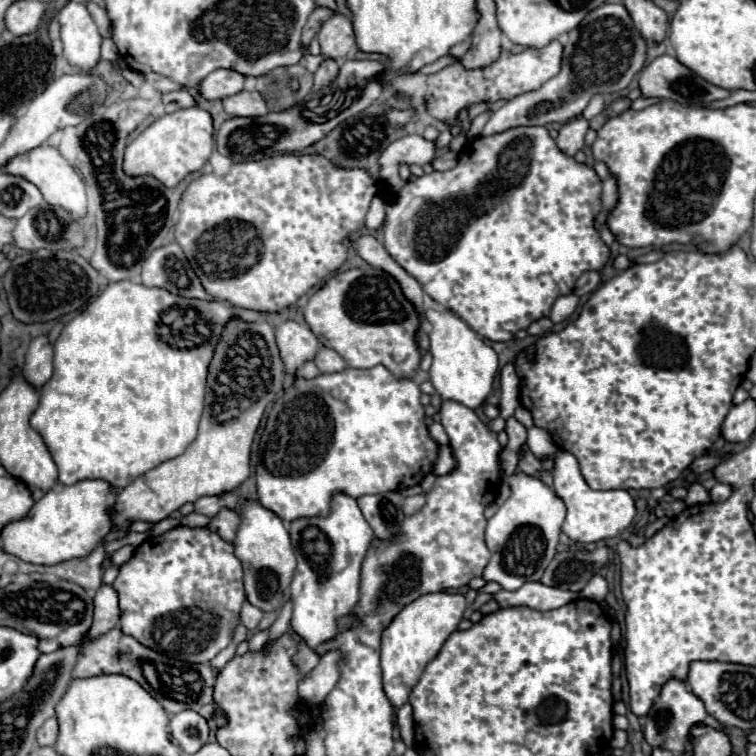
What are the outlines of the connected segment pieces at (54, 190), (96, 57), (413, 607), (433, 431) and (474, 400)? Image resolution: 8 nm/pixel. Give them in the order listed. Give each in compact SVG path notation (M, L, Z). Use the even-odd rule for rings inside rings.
M42 145L42 147L36 147L34 151L28 151L26 155L18 155L14 157L6 167L4 171L10 171L12 175L22 175L24 179L30 179L30 183L34 183L44 199L54 205L54 207L62 207L66 209L68 213L72 213L76 219L84 217L86 211L88 211L88 199L86 199L86 185L82 181L82 177L76 173L76 169L66 161L62 159L62 155L54 149L54 147L48 147L48 145Z
M70 1L56 19L60 23L60 41L66 61L80 71L90 71L96 67L100 61L102 37L88 9Z
M444 591L430 593L430 595L422 595L420 599L404 607L394 617L394 621L384 629L380 667L382 667L384 691L396 709L400 709L408 701L408 695L422 677L424 667L438 655L440 647L450 637L450 633L456 631L464 615L464 609L466 609L464 595L444 593Z
M432 423L432 425L428 427L428 431L430 431L430 437L432 437L438 445L448 445L448 435L444 433L444 427L442 427L440 423Z
M434 309L426 311L426 319L432 323L430 333L430 351L432 365L428 371L428 379L434 385L436 393L446 401L462 403L468 409L478 409L488 393L492 391L494 377L498 373L498 355L486 345L462 319L454 313L438 313Z

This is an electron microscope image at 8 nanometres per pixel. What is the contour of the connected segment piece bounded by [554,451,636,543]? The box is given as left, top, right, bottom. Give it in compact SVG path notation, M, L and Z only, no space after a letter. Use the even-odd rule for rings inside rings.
M558 451L554 465L554 491L564 499L566 503L566 519L562 523L562 531L572 539L580 543L596 543L602 539L610 539L620 535L634 519L636 505L628 491L624 489L608 489L608 491L594 491L584 481L578 461L568 451Z

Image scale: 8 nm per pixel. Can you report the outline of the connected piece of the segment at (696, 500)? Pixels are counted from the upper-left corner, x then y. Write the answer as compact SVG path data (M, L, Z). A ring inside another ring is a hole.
M694 483L688 489L688 497L684 501L686 501L686 505L700 505L700 503L708 503L710 495L708 495L708 491L700 483Z

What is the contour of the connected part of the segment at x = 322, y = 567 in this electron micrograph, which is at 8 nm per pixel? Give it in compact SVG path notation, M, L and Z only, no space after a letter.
M336 493L330 503L330 515L326 517L300 517L290 523L290 539L296 555L296 571L290 583L290 601L292 601L292 627L294 631L316 649L318 643L332 639L338 633L338 619L342 615L350 615L354 603L358 603L358 581L360 581L360 565L370 547L370 539L374 539L374 531L368 523L364 523L364 515L354 497L346 493Z

